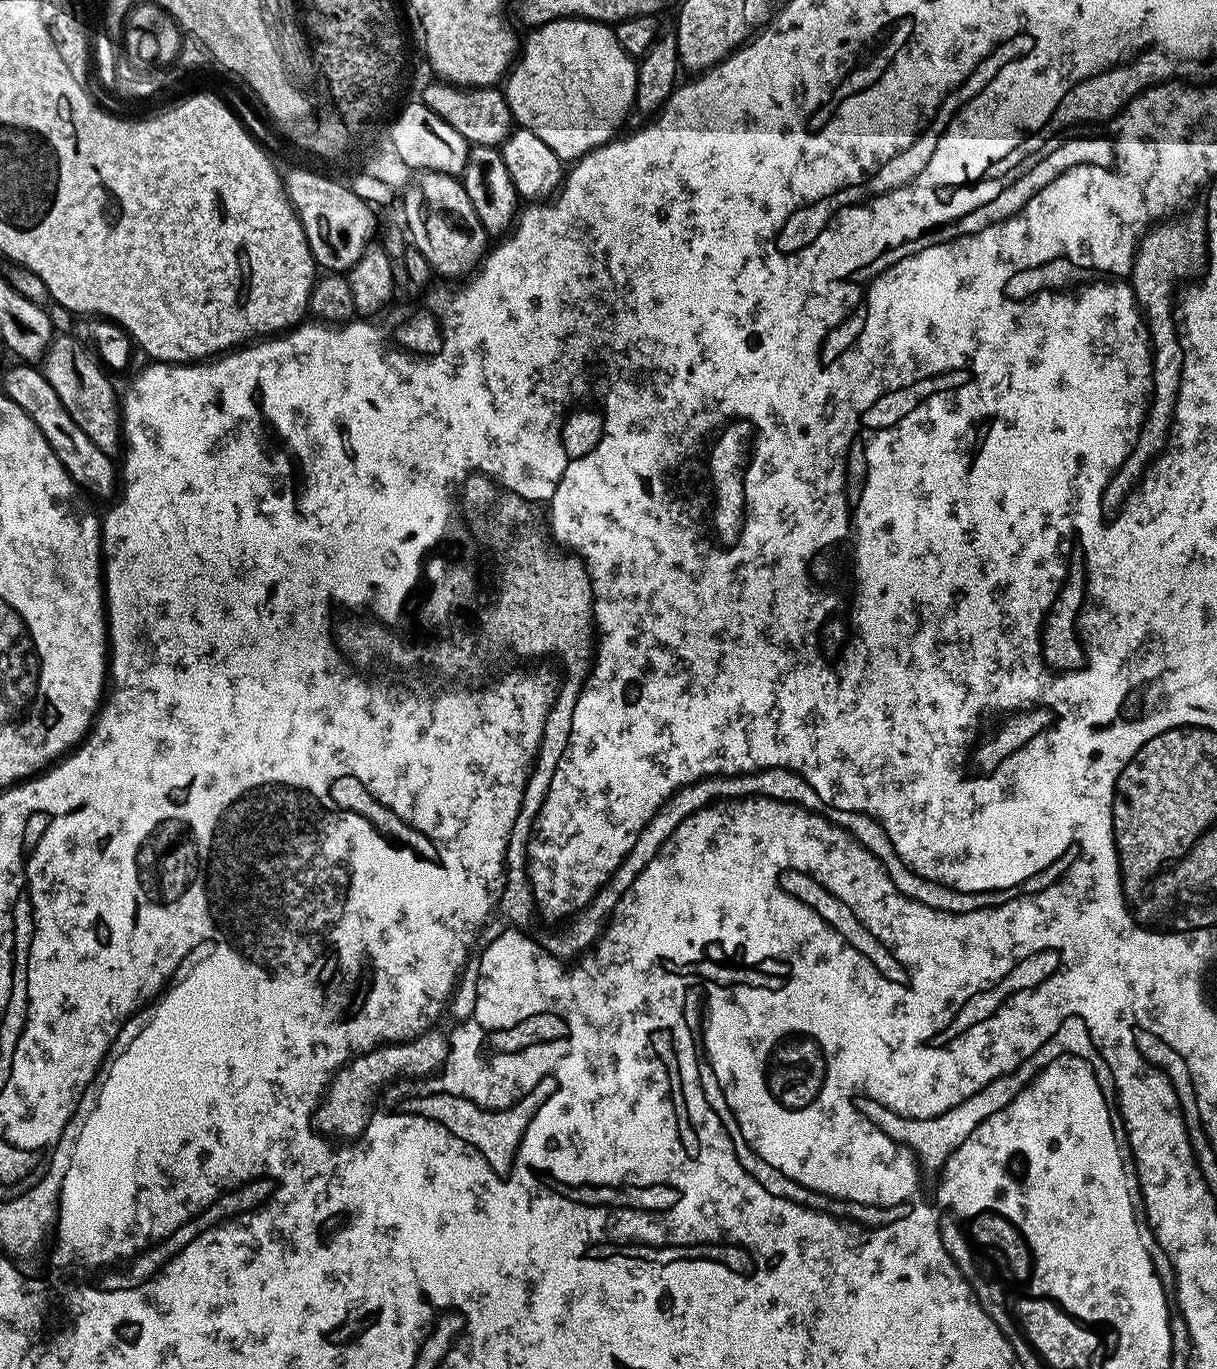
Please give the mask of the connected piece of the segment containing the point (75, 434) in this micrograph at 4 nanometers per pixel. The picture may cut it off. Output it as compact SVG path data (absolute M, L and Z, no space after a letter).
M23 362L14 364L13 368L8 368L4 372L3 395L9 396L15 404L22 406L22 410L26 410L34 426L38 426L46 442L50 442L50 450L58 454L58 462L62 462L62 466L78 487L93 497L108 495L111 497L118 488L118 468L117 465L112 465L113 457L98 450L98 446L94 446L94 442L86 438L86 433L76 425L74 418L70 418L66 406L62 406L58 394L54 394L54 386L46 382L39 367Z

